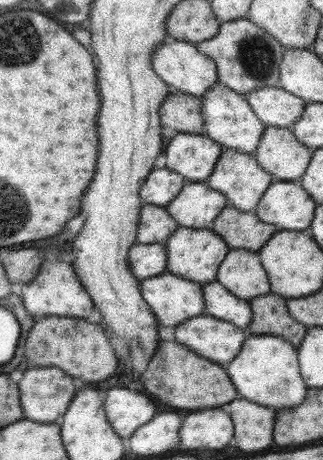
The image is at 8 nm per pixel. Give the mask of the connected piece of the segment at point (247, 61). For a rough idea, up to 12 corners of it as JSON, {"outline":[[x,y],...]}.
{"outline":[[248,18],[195,46],[244,96],[280,87],[286,49]]}

